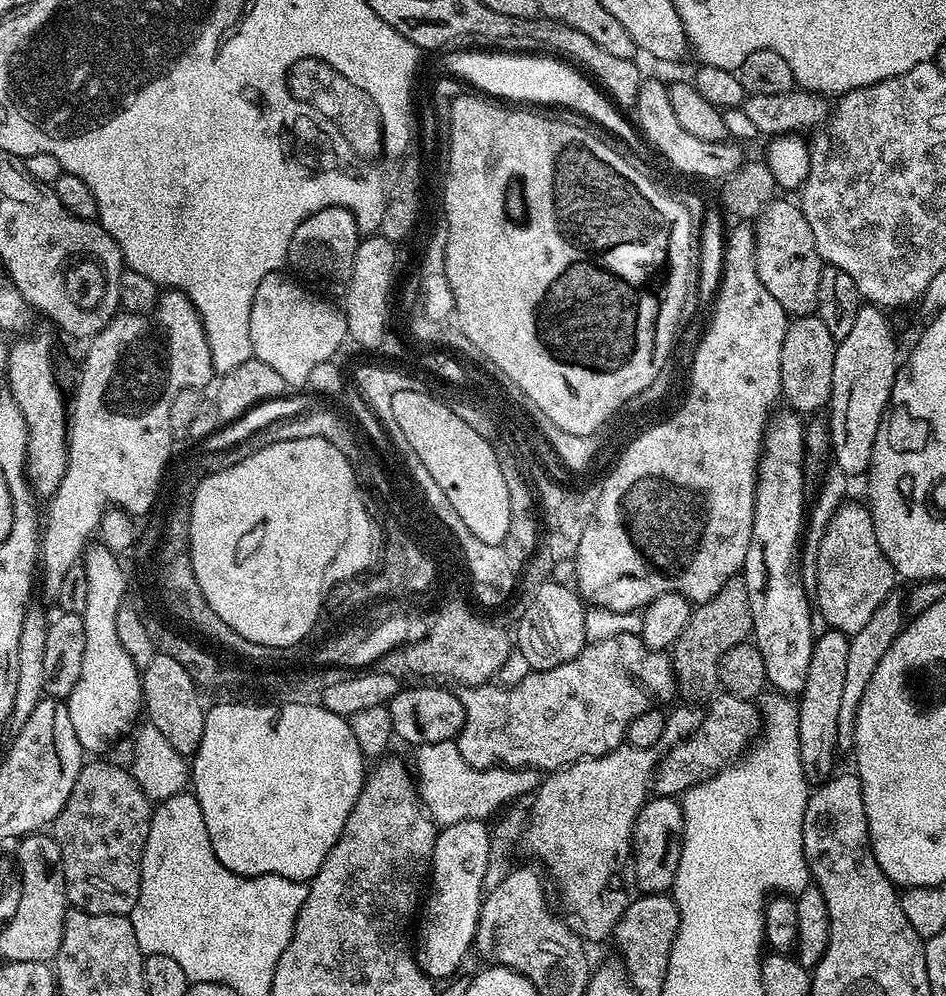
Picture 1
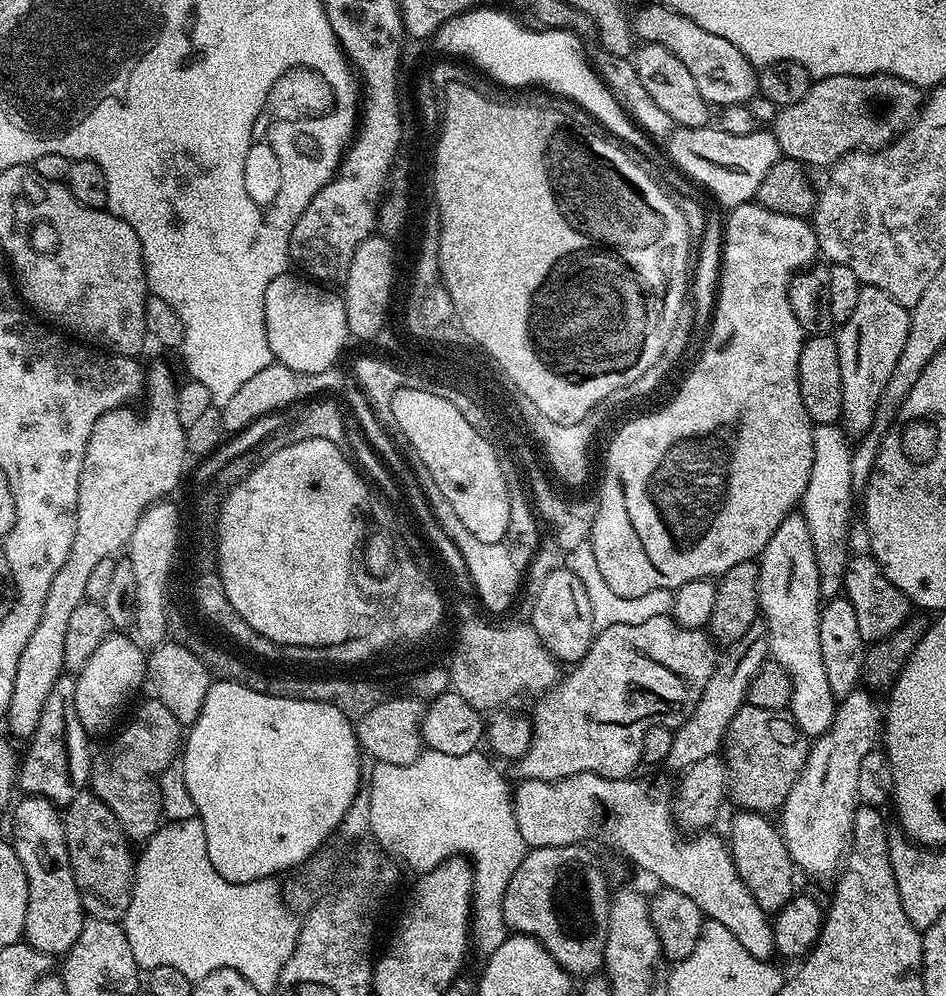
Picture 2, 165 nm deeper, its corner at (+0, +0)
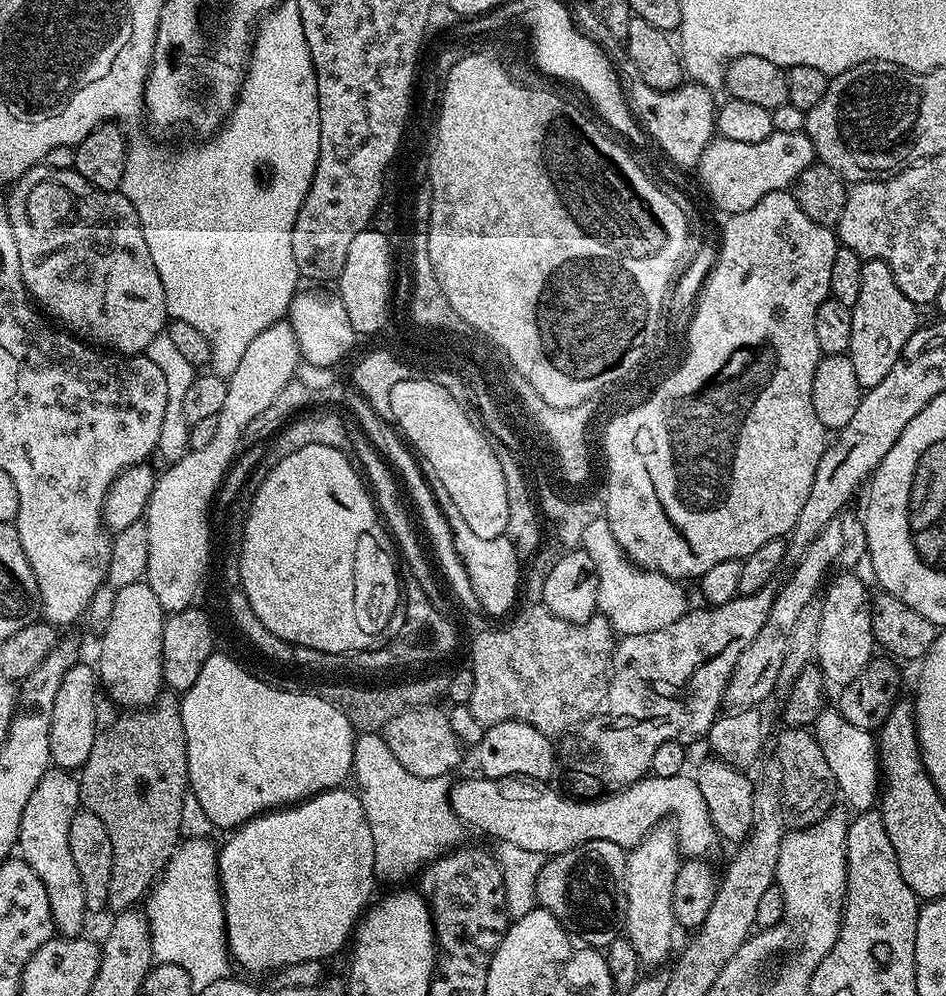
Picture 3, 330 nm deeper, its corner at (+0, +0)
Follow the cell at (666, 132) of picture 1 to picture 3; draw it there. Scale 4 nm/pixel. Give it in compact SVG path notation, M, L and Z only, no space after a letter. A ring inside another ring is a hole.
M772 131L762 142L730 142L714 138L704 158L704 177L710 185L708 195L721 213L750 210L766 194L783 192L795 185L796 179L816 160L816 151L805 131L780 133Z

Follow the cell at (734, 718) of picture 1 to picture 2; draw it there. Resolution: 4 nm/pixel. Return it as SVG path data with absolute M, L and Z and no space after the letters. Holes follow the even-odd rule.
M744 703L734 714L734 722L724 735L722 759L728 767L727 791L736 799L736 808L761 814L776 814L800 776L810 747L809 737L783 711L762 710L762 706Z

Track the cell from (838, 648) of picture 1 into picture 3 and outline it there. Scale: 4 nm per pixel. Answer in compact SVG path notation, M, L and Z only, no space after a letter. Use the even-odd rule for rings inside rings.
M844 570L839 573L841 576L833 575L827 581L826 587L822 592L824 605L822 606L822 627L818 630L818 642L816 643L815 663L820 665L824 672L825 681L829 685L843 686L854 682L858 674L867 664L874 659L874 641L872 639L872 606L873 601L868 600L868 588L855 575L852 570Z

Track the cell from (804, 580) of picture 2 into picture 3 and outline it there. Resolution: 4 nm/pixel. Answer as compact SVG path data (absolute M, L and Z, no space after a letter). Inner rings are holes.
M825 707L823 712L818 714L814 725L814 735L818 746L822 746L822 754L826 758L826 763L830 766L830 774L834 774L836 779L837 793L853 809L853 813L859 814L875 809L878 804L878 793L882 788L880 761L878 759L878 740L875 735L866 730L861 730L859 726L854 726L842 718L842 714L835 707Z

